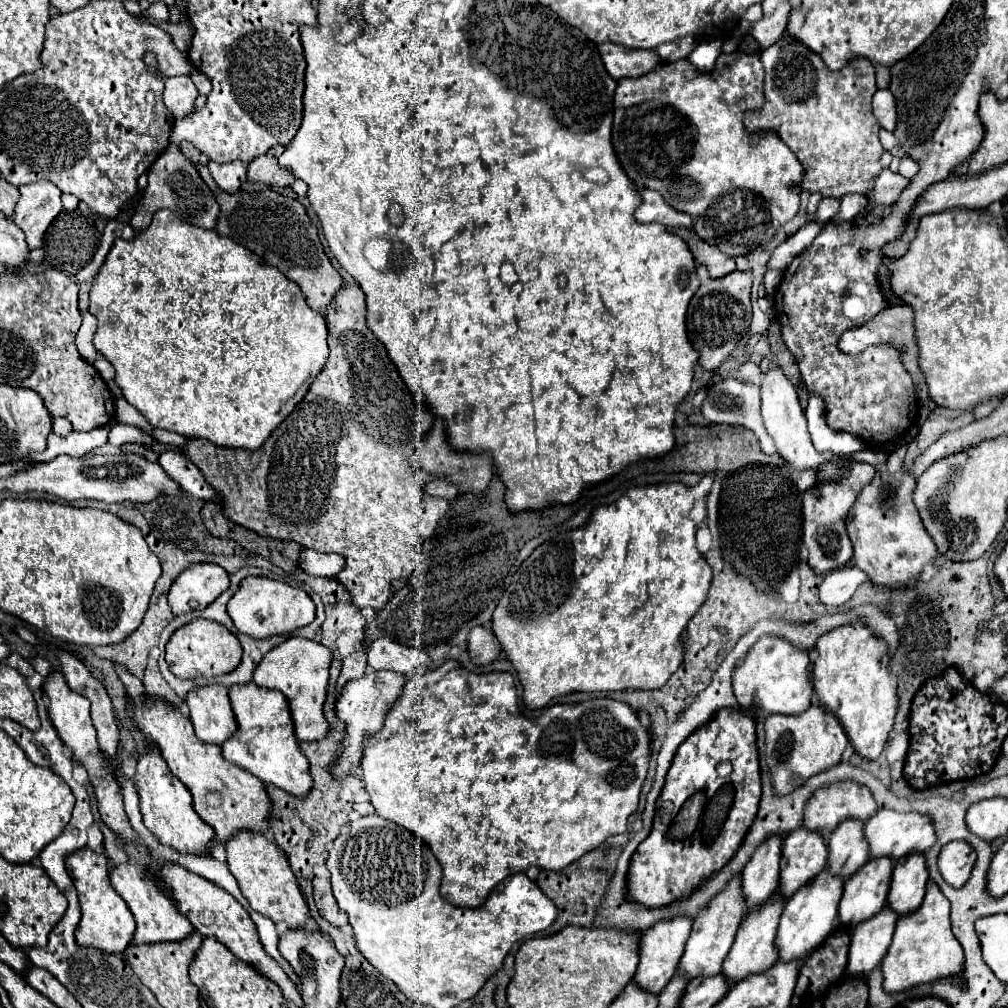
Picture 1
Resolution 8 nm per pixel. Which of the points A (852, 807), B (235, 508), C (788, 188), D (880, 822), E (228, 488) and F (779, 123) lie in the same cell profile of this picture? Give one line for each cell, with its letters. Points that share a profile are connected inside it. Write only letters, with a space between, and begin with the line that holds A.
A
B E
C
D
F

